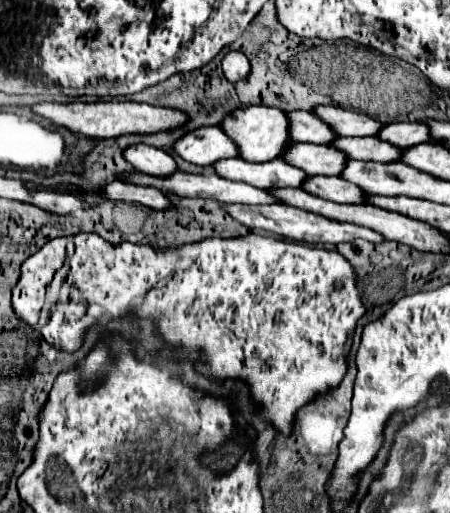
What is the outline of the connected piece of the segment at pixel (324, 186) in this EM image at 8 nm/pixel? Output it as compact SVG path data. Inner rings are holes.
M326 175L306 177L302 181L302 189L316 197L336 203L362 203L364 195L362 189L352 187L352 183L346 183L342 177L326 177Z

